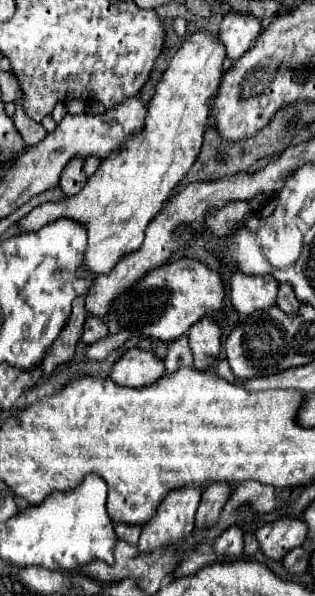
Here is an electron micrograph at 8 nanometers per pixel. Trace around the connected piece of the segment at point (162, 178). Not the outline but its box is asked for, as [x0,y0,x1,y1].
[19,32,225,276]

